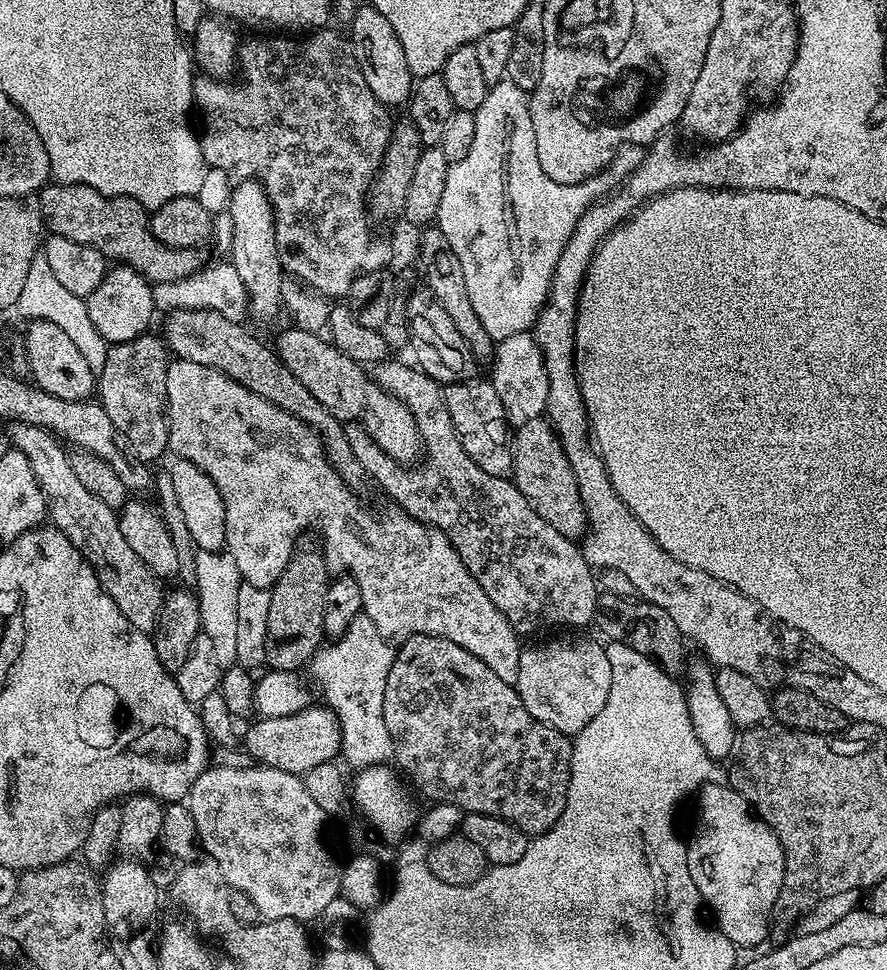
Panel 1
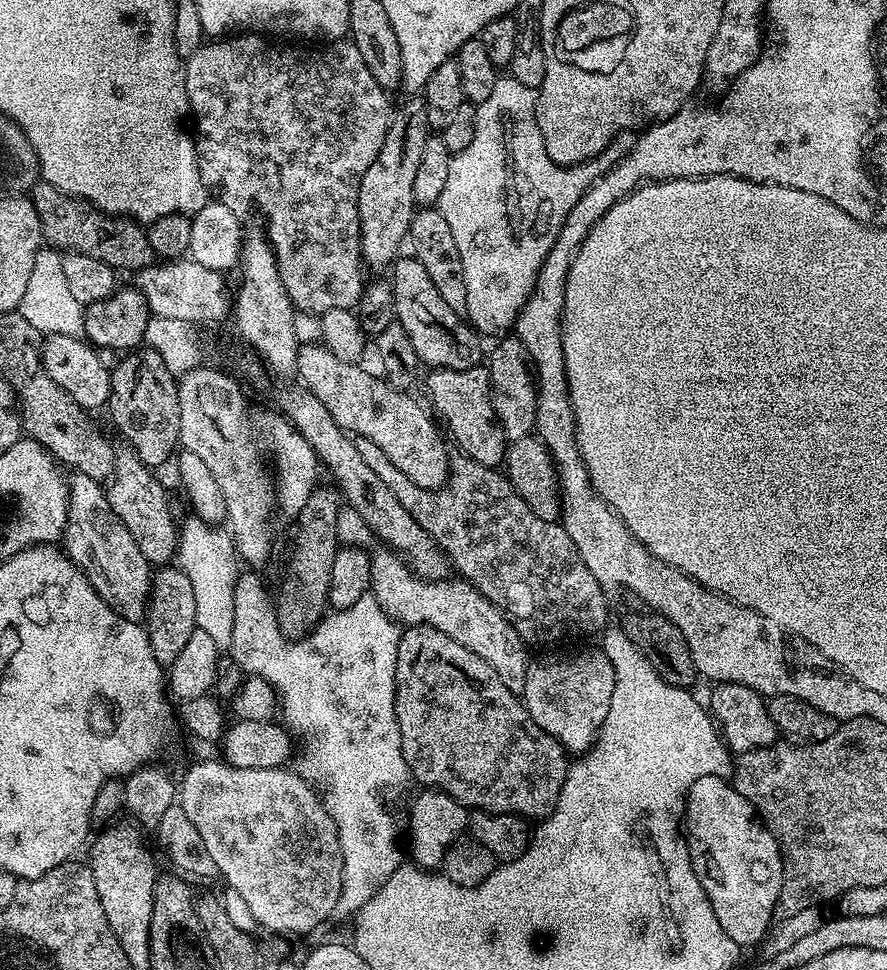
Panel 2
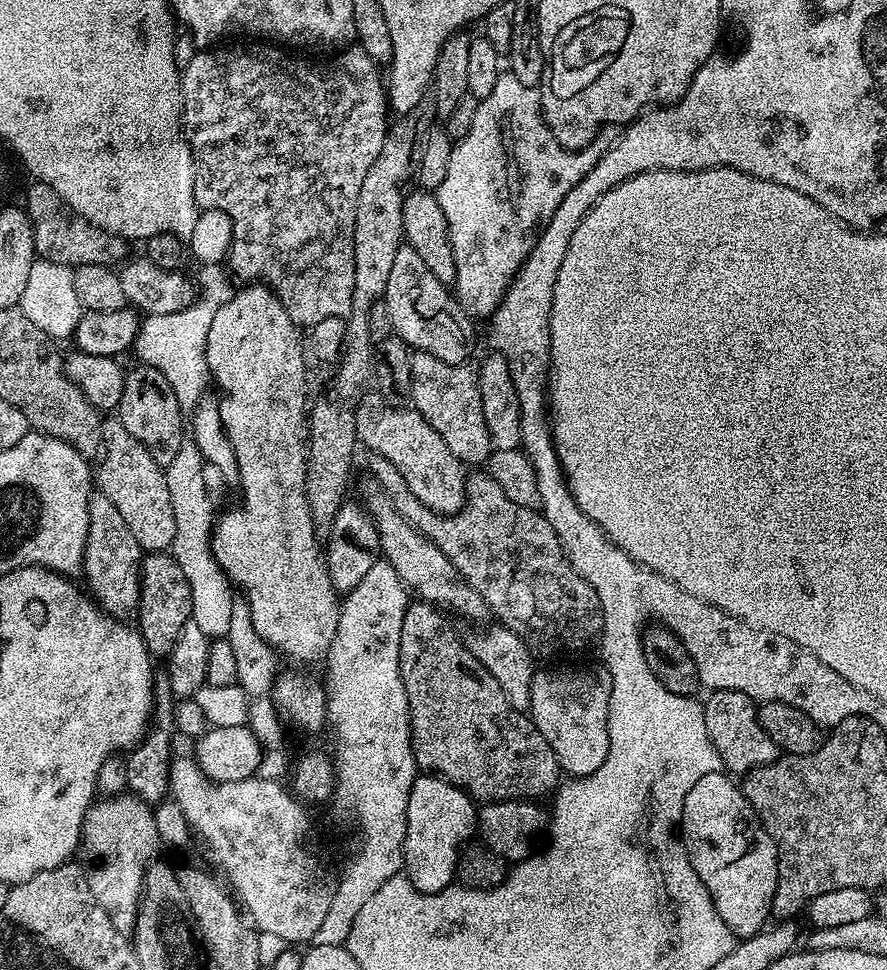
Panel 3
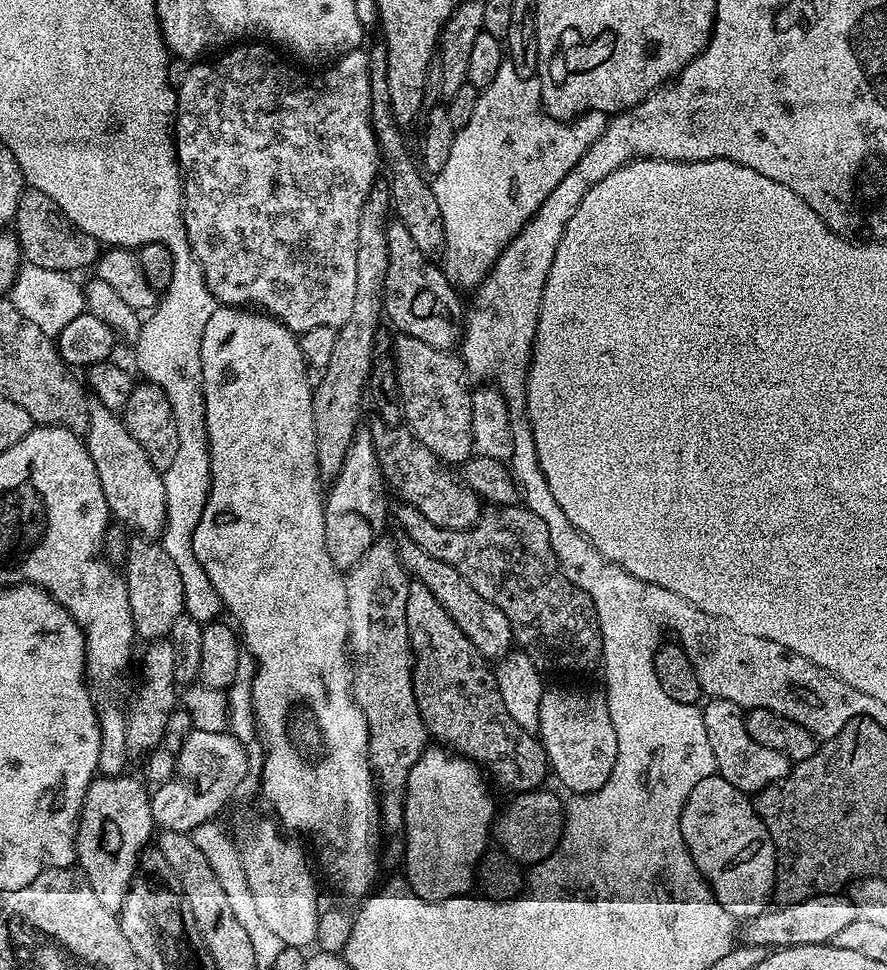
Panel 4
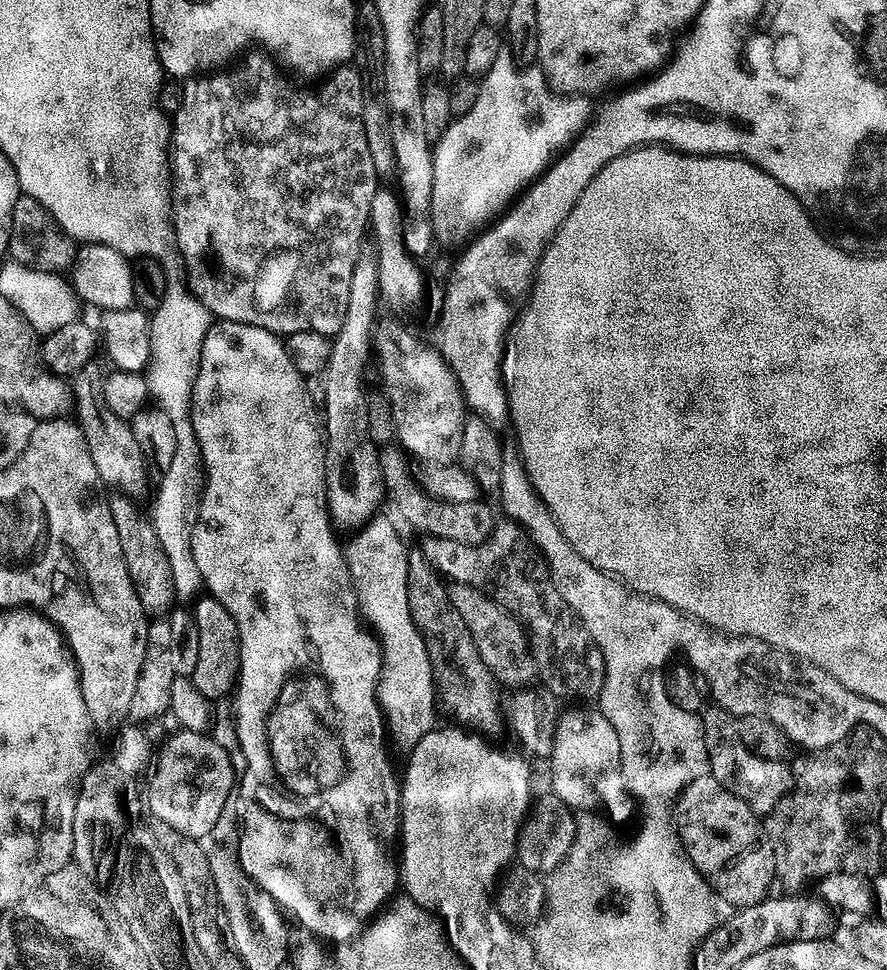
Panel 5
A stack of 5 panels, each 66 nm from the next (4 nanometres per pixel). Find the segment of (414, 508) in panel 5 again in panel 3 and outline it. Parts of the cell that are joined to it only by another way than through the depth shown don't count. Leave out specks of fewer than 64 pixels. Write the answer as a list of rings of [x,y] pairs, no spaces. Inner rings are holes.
[[[368,390],[355,401],[354,415],[357,441],[363,447],[365,444],[370,450],[369,453],[390,462],[394,470],[398,470],[398,474],[406,478],[406,486],[414,490],[414,498],[430,506],[430,510],[434,510],[440,516],[452,516],[464,509],[464,502],[468,498],[466,465],[452,453],[450,446],[446,446],[446,442],[442,442],[442,434],[438,434],[438,430],[434,430],[434,426],[430,426],[430,422],[426,422],[426,418],[422,418],[422,414],[418,414],[415,408],[389,404],[376,390]]]

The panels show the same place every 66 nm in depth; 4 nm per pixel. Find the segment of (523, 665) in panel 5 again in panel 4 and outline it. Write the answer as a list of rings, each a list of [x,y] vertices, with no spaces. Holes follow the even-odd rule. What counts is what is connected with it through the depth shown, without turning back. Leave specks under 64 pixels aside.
[[[404,538],[401,541],[398,551],[400,564],[405,572],[415,583],[426,586],[426,590],[434,594],[434,598],[442,604],[446,614],[454,618],[458,630],[462,630],[462,634],[470,638],[476,651],[489,662],[496,662],[507,656],[514,644],[514,629],[506,614],[502,614],[502,610],[498,610],[494,602],[482,598],[482,594],[478,594],[478,590],[474,590],[474,586],[470,586],[470,582],[466,582],[466,578],[462,578],[458,570],[454,570],[454,566],[426,554],[426,550],[422,550],[422,546],[418,546],[413,540]]]

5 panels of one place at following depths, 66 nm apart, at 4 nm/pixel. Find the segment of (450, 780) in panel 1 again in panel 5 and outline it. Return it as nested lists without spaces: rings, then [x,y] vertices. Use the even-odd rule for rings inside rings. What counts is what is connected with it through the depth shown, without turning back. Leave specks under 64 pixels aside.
[[[418,550],[408,554],[408,601],[414,626],[422,634],[422,642],[426,642],[439,707],[443,711],[445,708],[457,725],[473,733],[494,731],[502,724],[501,689],[486,662],[482,662],[478,646],[474,646],[474,638],[470,638],[470,630],[466,630],[466,622],[462,622],[458,610],[454,610],[440,574]]]

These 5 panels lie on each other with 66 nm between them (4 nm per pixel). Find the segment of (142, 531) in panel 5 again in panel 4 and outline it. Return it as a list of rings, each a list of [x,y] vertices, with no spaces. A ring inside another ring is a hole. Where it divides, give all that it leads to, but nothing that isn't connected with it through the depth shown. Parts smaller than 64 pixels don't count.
[[[132,538],[126,544],[126,561],[128,566],[123,570],[124,583],[128,585],[128,597],[130,598],[130,610],[134,618],[137,637],[141,641],[151,642],[163,640],[171,633],[172,627],[178,618],[185,615],[182,577],[178,572],[178,567],[174,566],[174,561],[170,554],[166,554],[163,543],[152,538]]]

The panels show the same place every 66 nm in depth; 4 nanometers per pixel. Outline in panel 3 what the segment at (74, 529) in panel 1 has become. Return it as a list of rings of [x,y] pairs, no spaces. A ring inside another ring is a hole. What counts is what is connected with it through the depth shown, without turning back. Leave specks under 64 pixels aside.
[[[103,494],[91,501],[88,514],[88,533],[84,547],[84,566],[82,576],[88,579],[92,590],[90,596],[101,612],[114,620],[128,622],[140,610],[140,561],[142,550],[130,534],[130,526],[122,519],[122,514],[114,510],[114,506]]]

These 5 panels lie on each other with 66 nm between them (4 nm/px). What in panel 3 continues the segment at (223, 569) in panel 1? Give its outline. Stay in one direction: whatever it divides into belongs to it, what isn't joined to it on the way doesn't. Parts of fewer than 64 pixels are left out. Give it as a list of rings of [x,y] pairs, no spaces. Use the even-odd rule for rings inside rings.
[[[214,506],[208,510],[208,516],[180,516],[180,520],[174,520],[174,542],[170,549],[170,554],[182,567],[182,574],[186,575],[186,582],[190,585],[191,621],[195,622],[210,640],[227,637],[232,628],[236,605],[236,598],[232,594],[233,585],[213,558],[211,540],[215,520]]]

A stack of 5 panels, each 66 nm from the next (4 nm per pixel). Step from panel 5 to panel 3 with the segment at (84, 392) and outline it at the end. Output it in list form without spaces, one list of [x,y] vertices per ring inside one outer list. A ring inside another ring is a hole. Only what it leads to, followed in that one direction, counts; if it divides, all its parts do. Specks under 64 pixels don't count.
[[[119,418],[108,419],[105,419],[100,426],[102,451],[98,456],[100,472],[98,468],[94,476],[95,483],[103,496],[114,506],[114,510],[118,510],[118,514],[122,514],[122,519],[125,520],[126,526],[130,526],[130,534],[134,534],[141,550],[145,553],[168,552],[174,542],[175,526],[174,506],[170,506],[170,486],[166,486],[164,468],[156,464],[154,458],[150,458],[150,450],[146,450],[146,446],[142,446],[142,442],[138,442],[138,438],[134,438],[134,434],[130,434],[130,430],[126,430],[126,426],[122,426]]]

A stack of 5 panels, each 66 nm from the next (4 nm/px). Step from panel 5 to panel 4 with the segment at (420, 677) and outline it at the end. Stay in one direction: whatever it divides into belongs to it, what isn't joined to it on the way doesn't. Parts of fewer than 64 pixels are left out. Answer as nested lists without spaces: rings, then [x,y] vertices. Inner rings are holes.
[[[377,542],[370,546],[370,550],[362,558],[362,562],[358,562],[347,573],[348,582],[348,646],[350,649],[351,659],[354,661],[354,675],[352,678],[352,694],[356,697],[356,705],[362,710],[365,721],[368,724],[368,762],[372,765],[373,773],[378,781],[382,792],[387,794],[388,800],[397,800],[404,802],[404,787],[408,785],[408,775],[414,766],[414,762],[418,762],[418,758],[424,753],[426,745],[429,743],[430,737],[428,731],[424,729],[422,722],[422,714],[416,705],[416,695],[414,694],[414,686],[412,685],[412,647],[408,641],[408,631],[406,630],[406,598],[408,597],[408,586],[410,577],[405,572],[404,567],[400,564],[400,553],[395,547],[392,548],[384,542]]]

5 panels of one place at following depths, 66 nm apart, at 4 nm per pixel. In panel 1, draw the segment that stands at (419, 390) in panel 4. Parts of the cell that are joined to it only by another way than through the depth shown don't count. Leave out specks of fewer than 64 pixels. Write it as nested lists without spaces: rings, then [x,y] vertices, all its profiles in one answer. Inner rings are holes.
[[[477,378],[463,384],[450,384],[444,388],[446,410],[450,410],[450,422],[454,422],[454,430],[458,434],[458,442],[462,442],[462,450],[470,454],[482,470],[491,476],[512,475],[512,442],[508,417],[504,415],[502,398],[494,390],[491,379]]]

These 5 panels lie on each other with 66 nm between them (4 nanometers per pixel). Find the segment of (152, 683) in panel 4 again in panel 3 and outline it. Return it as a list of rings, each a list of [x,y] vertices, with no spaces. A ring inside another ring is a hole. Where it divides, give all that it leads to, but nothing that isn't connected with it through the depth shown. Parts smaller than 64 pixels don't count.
[[[167,675],[155,677],[152,685],[152,719],[139,744],[131,749],[126,756],[126,770],[128,771],[127,791],[137,796],[149,806],[155,806],[169,795],[169,768],[172,765],[174,750],[172,750],[172,735],[176,732],[176,705],[171,692]]]

